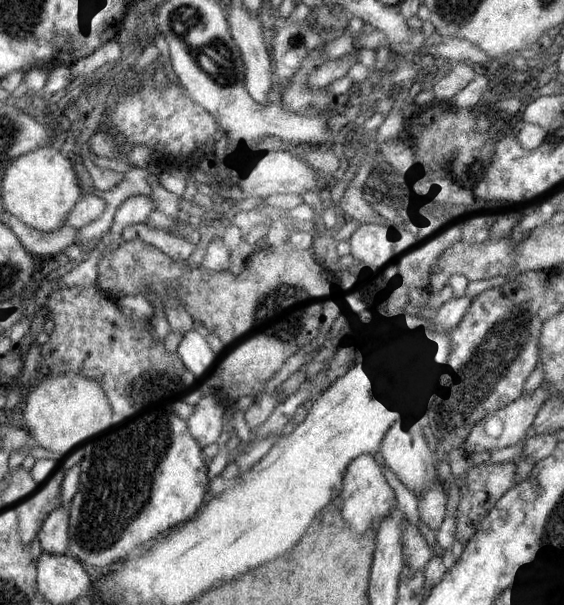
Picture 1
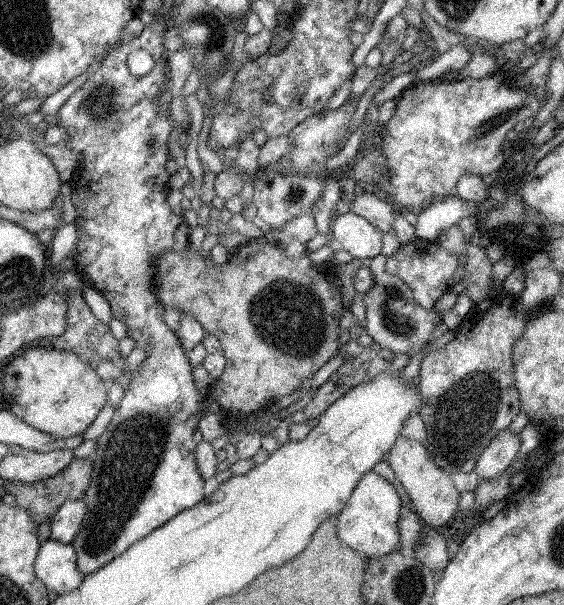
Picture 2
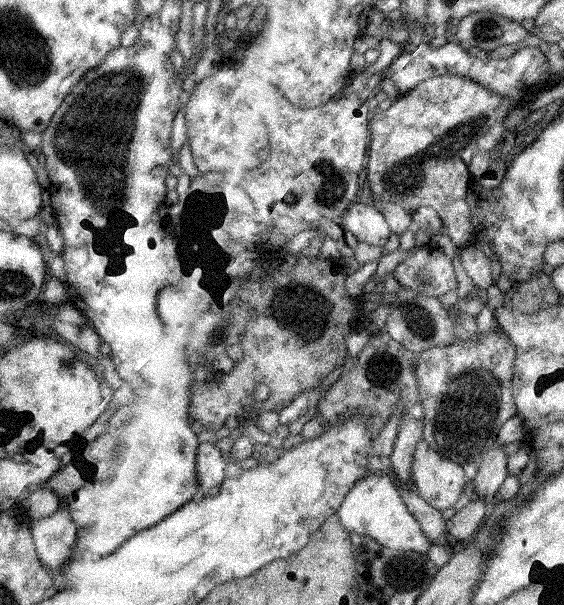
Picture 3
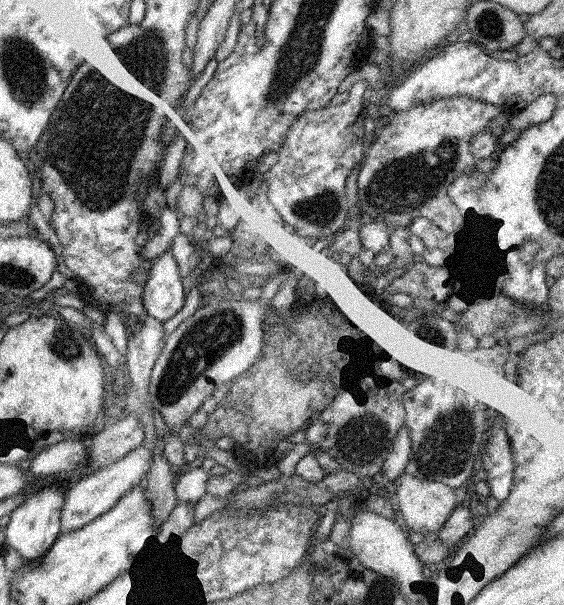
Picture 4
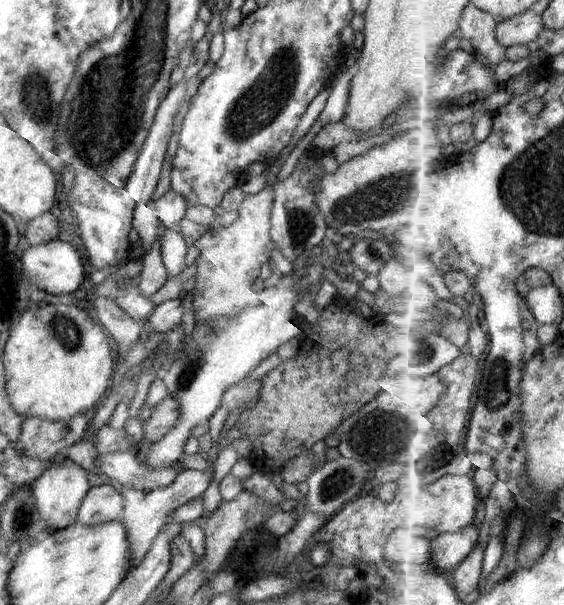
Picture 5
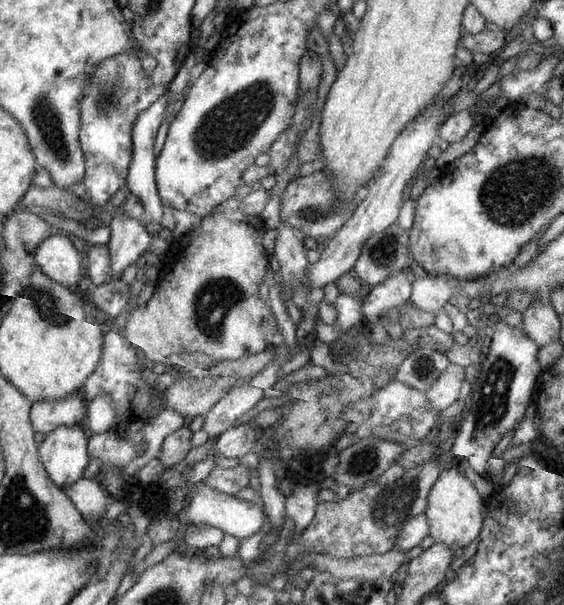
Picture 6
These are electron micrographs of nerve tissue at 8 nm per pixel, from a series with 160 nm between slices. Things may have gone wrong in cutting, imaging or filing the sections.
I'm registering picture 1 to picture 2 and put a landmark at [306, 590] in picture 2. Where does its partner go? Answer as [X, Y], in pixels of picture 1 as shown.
[304, 587]

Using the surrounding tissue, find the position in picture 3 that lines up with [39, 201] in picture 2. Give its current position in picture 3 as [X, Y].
[32, 213]

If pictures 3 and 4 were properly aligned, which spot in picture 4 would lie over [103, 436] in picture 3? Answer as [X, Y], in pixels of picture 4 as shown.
[91, 446]

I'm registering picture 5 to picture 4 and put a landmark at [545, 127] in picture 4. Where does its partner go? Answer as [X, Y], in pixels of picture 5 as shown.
[528, 129]

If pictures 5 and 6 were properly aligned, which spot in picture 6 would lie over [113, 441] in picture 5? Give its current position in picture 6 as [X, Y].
[114, 433]

